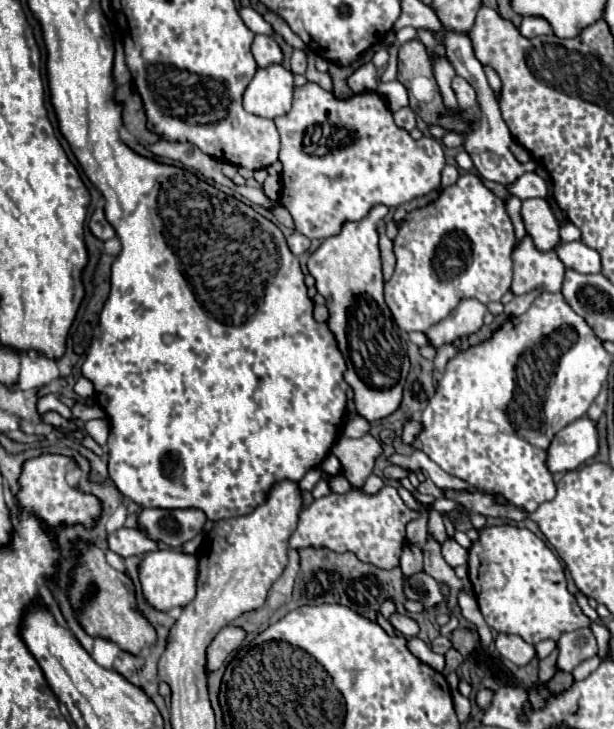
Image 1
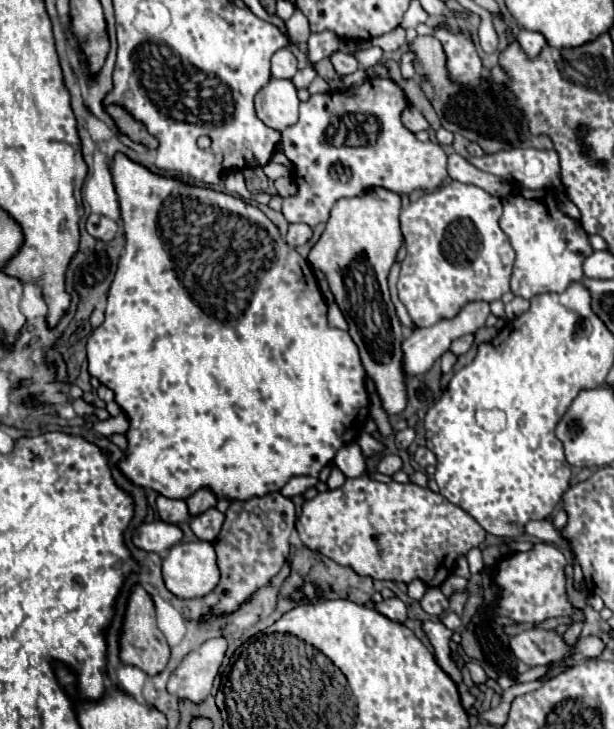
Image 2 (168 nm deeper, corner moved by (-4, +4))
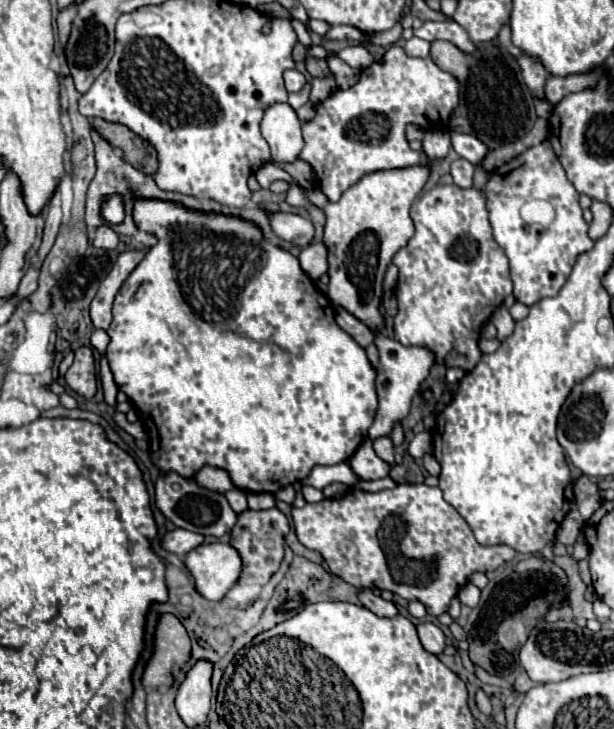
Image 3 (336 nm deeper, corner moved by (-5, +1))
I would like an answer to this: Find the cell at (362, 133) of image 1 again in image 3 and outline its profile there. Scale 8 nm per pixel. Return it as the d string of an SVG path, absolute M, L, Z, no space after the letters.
M390 46L380 62L372 62L368 68L360 72L360 80L346 88L332 92L324 102L316 106L316 116L310 122L302 124L304 134L304 150L300 158L306 160L314 172L318 184L322 184L322 192L328 200L340 200L342 192L348 190L354 182L358 182L364 174L376 170L390 170L390 168L404 168L426 162L422 152L414 152L408 146L404 130L408 124L418 124L424 130L432 128L446 128L450 118L450 108L454 110L460 102L460 82L450 74L444 72L436 62L428 58L412 58L406 54L402 46Z

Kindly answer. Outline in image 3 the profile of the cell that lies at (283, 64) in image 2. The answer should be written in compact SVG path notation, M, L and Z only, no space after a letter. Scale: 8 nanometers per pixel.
M286 70L284 72L284 82L288 92L300 92L306 86L306 78L298 70Z

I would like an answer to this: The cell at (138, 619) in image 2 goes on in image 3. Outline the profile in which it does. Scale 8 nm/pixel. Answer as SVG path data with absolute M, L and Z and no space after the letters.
M164 614L156 630L154 656L142 676L144 688L170 688L174 684L174 674L190 660L190 652L190 636L182 622L172 614Z

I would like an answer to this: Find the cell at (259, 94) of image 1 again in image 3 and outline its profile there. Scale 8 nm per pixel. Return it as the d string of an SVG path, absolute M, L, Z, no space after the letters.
M272 104L262 118L262 136L270 146L274 162L296 162L304 148L302 122L288 104Z

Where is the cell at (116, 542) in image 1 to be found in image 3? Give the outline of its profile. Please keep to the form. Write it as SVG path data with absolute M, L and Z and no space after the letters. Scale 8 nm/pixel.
M176 528L164 536L164 548L168 552L178 554L180 558L184 558L190 550L198 548L202 542L204 542L204 536L200 536L196 532L182 530L182 528Z

